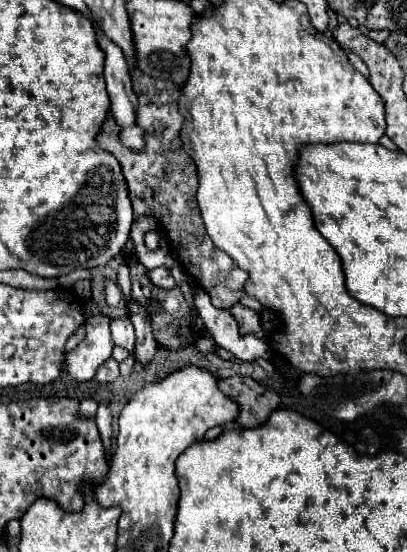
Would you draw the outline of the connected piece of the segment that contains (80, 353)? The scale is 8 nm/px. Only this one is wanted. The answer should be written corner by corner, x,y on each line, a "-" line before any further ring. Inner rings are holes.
100,314
86,320
86,338
66,354
66,368
74,380
92,380
98,366
112,354
110,318

